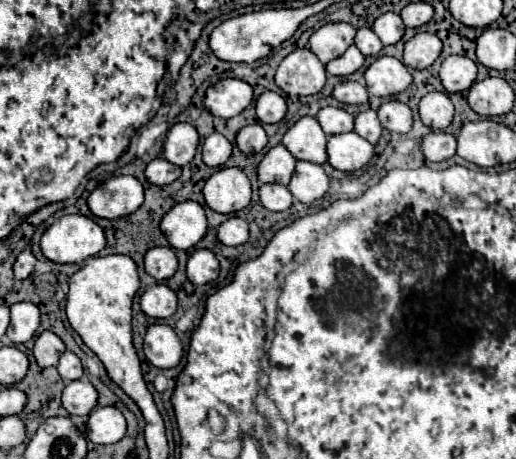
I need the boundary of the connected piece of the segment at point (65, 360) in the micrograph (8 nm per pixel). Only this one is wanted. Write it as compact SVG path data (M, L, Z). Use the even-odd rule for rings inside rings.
M66 350L62 354L62 358L60 358L56 368L58 368L58 374L62 376L64 382L72 382L72 380L78 380L78 378L84 376L84 368L80 364L80 358L70 350Z

